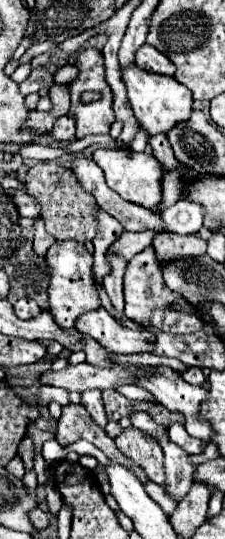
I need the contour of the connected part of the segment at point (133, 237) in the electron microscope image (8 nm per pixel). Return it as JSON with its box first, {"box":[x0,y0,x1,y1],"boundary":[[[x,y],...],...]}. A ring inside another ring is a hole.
{"box":[110,231,154,259],"boundary":[[[124,231],[116,243],[110,247],[110,251],[114,251],[116,255],[122,255],[124,259],[132,259],[136,253],[140,253],[142,249],[146,249],[148,245],[152,245],[152,237],[154,231],[142,231],[142,233],[132,233],[132,231]]]}

